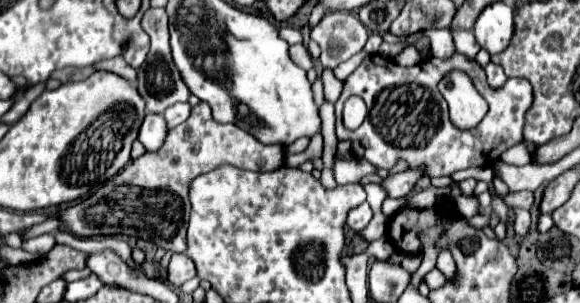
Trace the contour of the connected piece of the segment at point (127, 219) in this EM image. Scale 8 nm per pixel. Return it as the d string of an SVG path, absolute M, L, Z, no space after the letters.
M206 102L192 108L190 118L168 132L164 144L156 152L144 152L110 178L90 198L58 210L56 216L62 226L80 238L90 236L134 236L156 244L158 248L182 254L186 250L186 228L190 218L190 182L222 164L252 172L272 172L282 166L282 148L264 146L246 130L230 124L220 124L212 118L212 110Z

